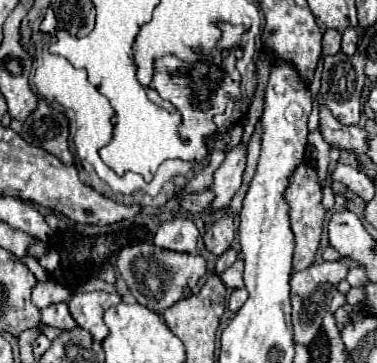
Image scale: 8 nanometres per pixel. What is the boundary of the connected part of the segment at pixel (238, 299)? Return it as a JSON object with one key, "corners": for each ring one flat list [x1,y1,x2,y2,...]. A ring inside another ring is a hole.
{"corners":[[234,289,232,295,230,295,230,301,228,301,228,309,232,313,236,313,236,309,240,309,240,305,244,305,246,299,248,299,248,291,246,289]]}

